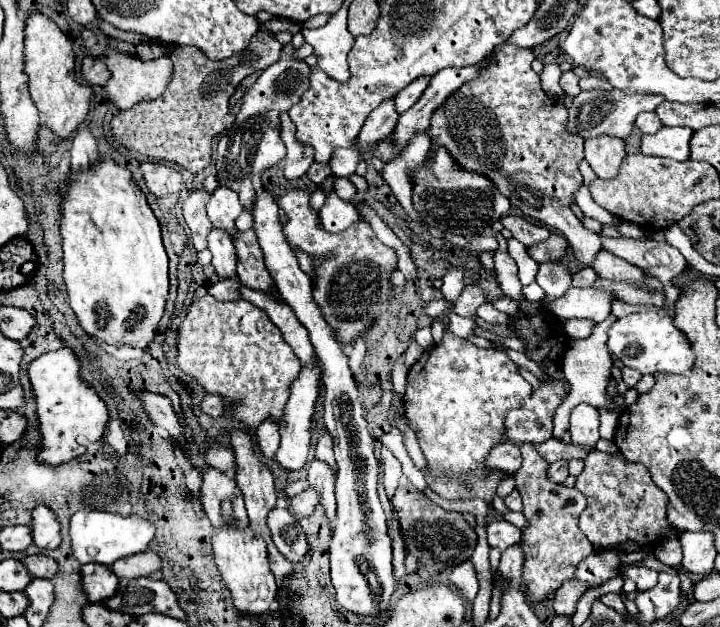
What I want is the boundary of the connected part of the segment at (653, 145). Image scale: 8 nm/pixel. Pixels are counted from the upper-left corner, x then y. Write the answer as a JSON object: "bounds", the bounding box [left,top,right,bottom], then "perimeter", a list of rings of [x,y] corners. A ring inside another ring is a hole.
{"bounds":[641,128,693,160],"perimeter":[[[661,128],[655,134],[647,134],[641,140],[641,152],[645,156],[667,156],[673,160],[689,158],[689,140],[693,136],[691,128]]]}

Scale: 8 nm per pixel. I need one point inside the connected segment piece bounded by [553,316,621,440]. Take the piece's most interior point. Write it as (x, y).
(587, 365)

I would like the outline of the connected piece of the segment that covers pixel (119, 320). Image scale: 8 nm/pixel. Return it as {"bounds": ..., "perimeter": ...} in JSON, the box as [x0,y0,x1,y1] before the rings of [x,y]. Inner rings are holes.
{"bounds":[61,158,169,350],"perimeter":[[[101,158],[95,166],[91,166],[89,170],[83,170],[79,172],[79,180],[75,184],[69,184],[67,186],[67,194],[65,194],[65,200],[61,204],[61,236],[63,236],[63,262],[65,262],[65,268],[63,268],[63,280],[65,280],[65,286],[67,286],[67,294],[69,294],[69,304],[73,308],[73,312],[77,314],[77,320],[81,324],[81,328],[97,338],[99,342],[105,342],[109,346],[131,346],[131,348],[137,348],[137,350],[145,350],[149,346],[149,342],[155,338],[155,330],[157,330],[157,324],[163,316],[163,310],[165,310],[165,300],[167,300],[167,290],[169,290],[169,274],[167,274],[167,254],[165,254],[165,248],[163,248],[163,242],[161,242],[161,226],[155,218],[155,214],[151,212],[151,208],[147,206],[147,200],[145,200],[145,194],[139,190],[139,186],[135,182],[131,182],[131,172],[123,166],[117,166],[111,158]]]}

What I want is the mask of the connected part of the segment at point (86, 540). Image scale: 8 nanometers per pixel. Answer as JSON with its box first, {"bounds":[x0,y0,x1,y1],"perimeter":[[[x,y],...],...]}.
{"bounds":[69,510,155,566],"perimeter":[[[79,510],[77,514],[71,516],[69,522],[71,550],[75,560],[79,560],[81,564],[99,562],[111,566],[119,558],[147,550],[153,536],[155,536],[155,524],[139,516],[119,516],[101,510]]]}

